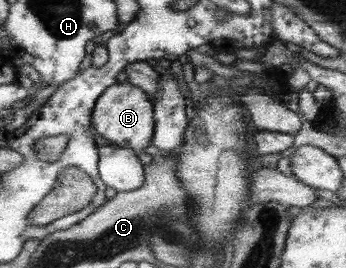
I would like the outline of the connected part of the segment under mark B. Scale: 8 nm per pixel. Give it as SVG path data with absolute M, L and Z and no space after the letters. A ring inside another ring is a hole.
M127 81L108 87L99 97L92 113L92 122L99 135L114 145L137 150L147 149L154 143L156 123L154 102L144 89L129 84Z

